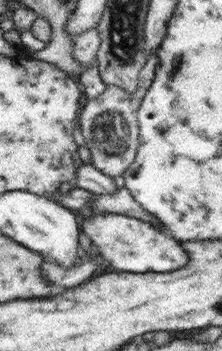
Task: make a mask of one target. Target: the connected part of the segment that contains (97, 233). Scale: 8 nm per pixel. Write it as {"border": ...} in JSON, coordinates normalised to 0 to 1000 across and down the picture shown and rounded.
{"border":[[[523,607],[387,610],[374,658],[477,746],[473,758],[495,755],[518,772],[725,781],[847,758],[856,746],[838,707],[802,681],[761,678],[671,632],[590,615]]]}

